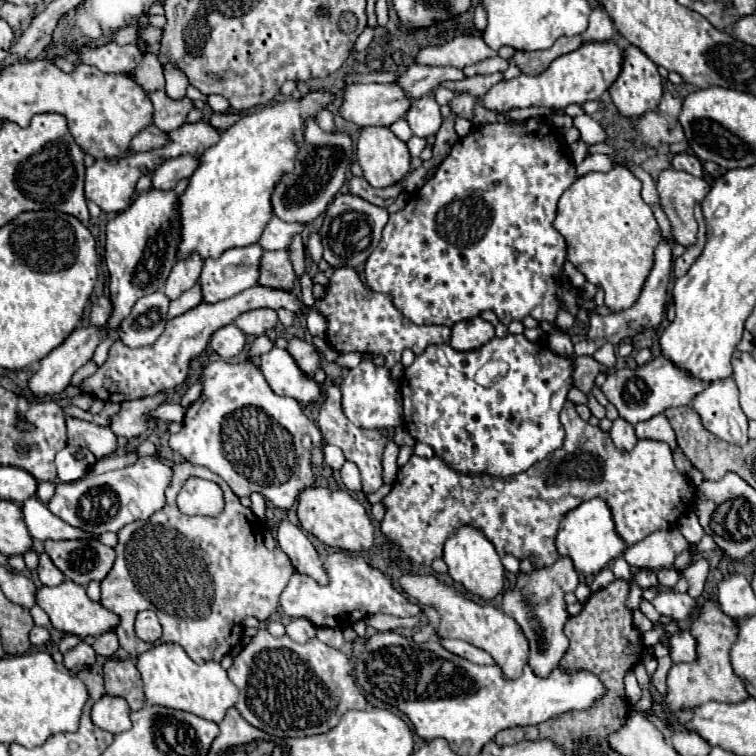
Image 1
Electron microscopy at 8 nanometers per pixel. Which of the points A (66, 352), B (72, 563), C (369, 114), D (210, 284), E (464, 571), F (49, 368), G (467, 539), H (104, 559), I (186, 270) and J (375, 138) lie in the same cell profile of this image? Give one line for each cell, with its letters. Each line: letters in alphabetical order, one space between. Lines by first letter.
A F
B H
C
D
E G
I
J

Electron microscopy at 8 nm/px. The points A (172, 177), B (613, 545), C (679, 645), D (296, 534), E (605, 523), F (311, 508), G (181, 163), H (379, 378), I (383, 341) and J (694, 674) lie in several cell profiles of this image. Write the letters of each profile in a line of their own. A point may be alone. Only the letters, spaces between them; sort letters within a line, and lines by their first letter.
A G
B E
C
D
F
H
I
J

